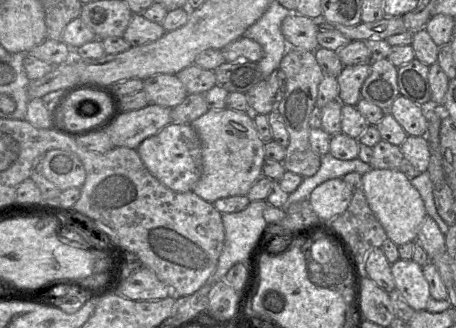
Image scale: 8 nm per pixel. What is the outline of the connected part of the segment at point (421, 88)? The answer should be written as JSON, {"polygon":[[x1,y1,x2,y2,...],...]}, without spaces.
{"polygon":[[414,58,397,68,399,94,422,107,431,106,429,66]]}

